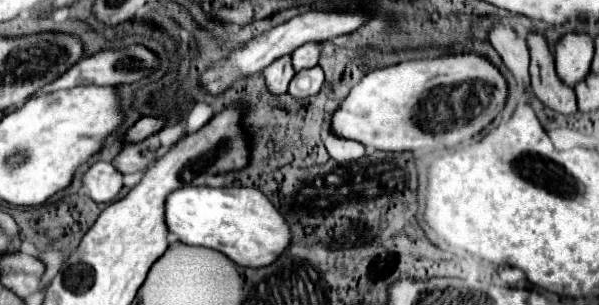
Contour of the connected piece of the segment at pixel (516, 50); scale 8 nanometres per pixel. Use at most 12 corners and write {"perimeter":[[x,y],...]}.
{"perimeter":[[493,26],[489,40],[527,92],[529,50],[511,28]]}

